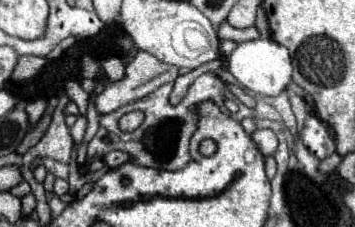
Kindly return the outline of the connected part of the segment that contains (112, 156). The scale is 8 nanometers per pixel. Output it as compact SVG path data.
M118 150L108 152L108 154L102 156L102 162L104 162L108 168L118 168L118 166L122 166L126 160L130 160L130 156L124 154L124 152L118 152Z

